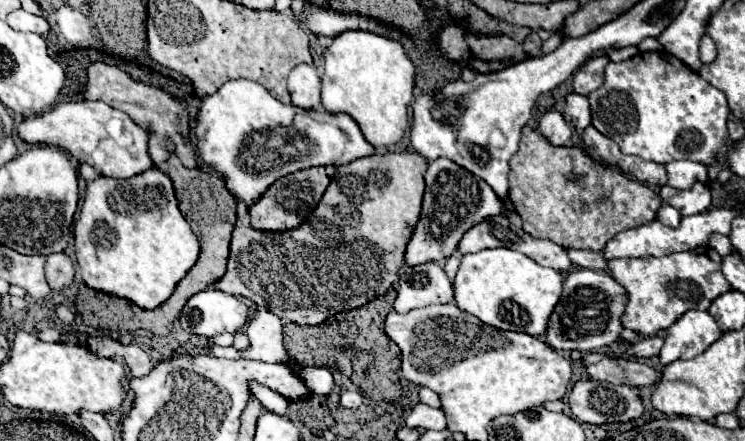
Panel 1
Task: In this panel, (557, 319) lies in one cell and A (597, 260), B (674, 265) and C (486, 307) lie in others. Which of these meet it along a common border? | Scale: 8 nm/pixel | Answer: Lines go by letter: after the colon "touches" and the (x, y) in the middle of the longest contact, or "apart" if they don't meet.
A: touches (590, 268)
B: touches (626, 297)
C: touches (555, 307)

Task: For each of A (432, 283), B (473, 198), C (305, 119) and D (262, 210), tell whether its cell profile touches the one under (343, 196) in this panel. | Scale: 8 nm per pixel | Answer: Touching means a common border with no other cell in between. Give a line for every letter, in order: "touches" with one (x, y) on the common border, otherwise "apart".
A: touches (401, 273)
B: touches (420, 213)
C: touches (356, 159)
D: touches (299, 225)

